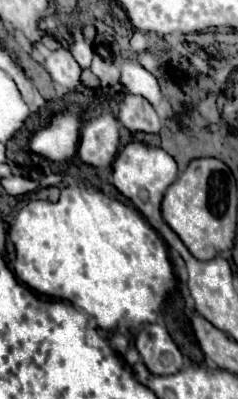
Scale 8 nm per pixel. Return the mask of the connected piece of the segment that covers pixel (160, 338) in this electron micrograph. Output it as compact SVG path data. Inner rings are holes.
M159 324L143 326L135 338L135 348L147 370L155 376L167 376L181 370L183 356L169 332Z

